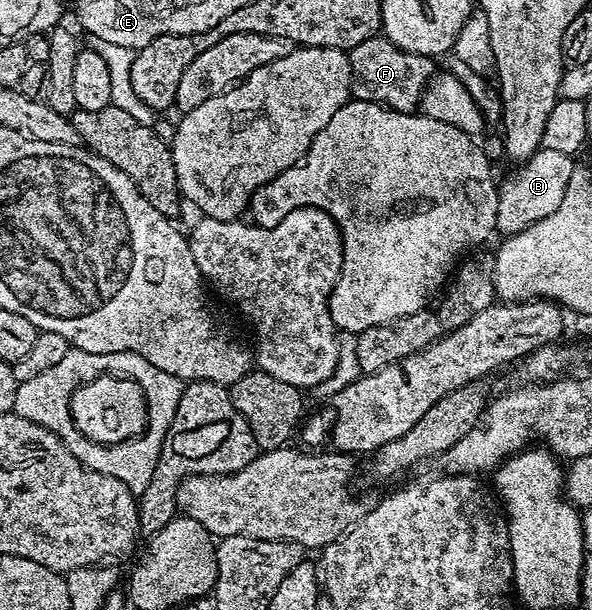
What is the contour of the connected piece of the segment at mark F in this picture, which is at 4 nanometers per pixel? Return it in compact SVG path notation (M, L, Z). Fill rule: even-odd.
M379 34L360 42L360 46L349 49L350 75L352 77L352 96L355 100L372 100L375 104L384 104L395 112L414 112L422 99L423 87L431 75L431 57L418 56L414 52L396 46L384 34Z

